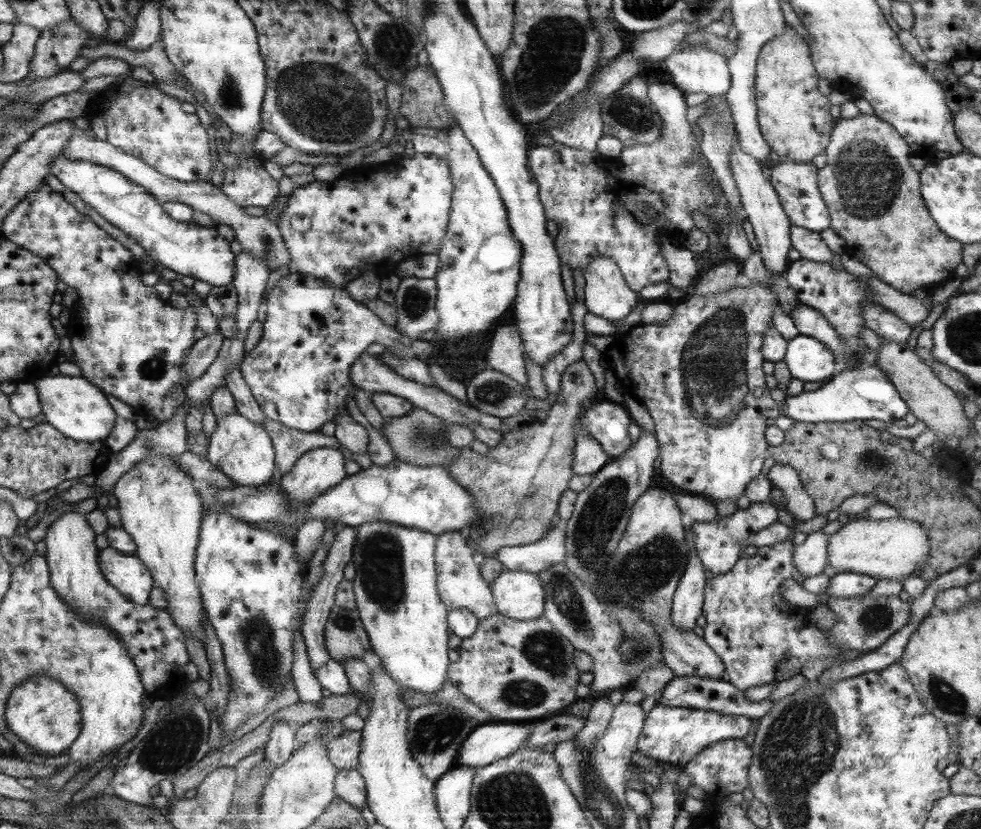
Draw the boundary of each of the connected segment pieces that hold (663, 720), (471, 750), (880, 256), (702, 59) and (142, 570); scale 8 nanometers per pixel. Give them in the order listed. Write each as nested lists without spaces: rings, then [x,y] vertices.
[[[657,704],[647,713],[637,752],[653,758],[662,765],[672,764],[683,767],[705,746],[729,738],[746,738],[753,726],[755,725],[752,719],[746,718],[746,716],[728,716],[711,710]]]
[[[522,724],[474,726],[459,750],[456,765],[476,769],[491,765],[524,748],[530,736],[531,726]]]
[[[860,113],[854,118],[838,119],[825,150],[826,166],[819,170],[819,189],[831,213],[832,230],[844,238],[847,251],[868,265],[878,278],[906,294],[918,288],[931,291],[945,281],[957,280],[955,270],[964,252],[964,243],[944,234],[922,202],[921,178],[908,162],[910,149],[911,145],[891,124],[875,114]]]
[[[695,44],[684,51],[676,50],[664,61],[673,84],[684,94],[704,92],[724,96],[731,89],[731,71],[727,59],[707,46]]]
[[[110,545],[101,550],[99,561],[108,580],[122,594],[136,604],[149,604],[148,597],[156,586],[151,570],[142,559]]]

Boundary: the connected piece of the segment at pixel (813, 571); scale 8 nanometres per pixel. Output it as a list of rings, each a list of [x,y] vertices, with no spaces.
[[[818,531],[808,535],[804,544],[795,546],[795,567],[805,578],[824,572],[829,559],[828,538]]]

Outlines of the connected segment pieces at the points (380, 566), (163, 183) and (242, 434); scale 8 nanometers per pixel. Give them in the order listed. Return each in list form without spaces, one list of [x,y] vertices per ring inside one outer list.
[[[374,521],[367,522],[363,525],[355,527],[356,530],[356,545],[354,546],[354,553],[351,561],[355,564],[357,573],[352,580],[353,593],[355,594],[355,601],[357,602],[357,611],[361,618],[361,623],[365,627],[368,638],[371,642],[371,648],[380,658],[381,666],[386,667],[392,679],[400,684],[402,688],[411,688],[416,692],[423,692],[424,694],[432,694],[436,690],[442,690],[444,682],[446,682],[446,674],[450,673],[448,664],[448,625],[446,624],[446,616],[450,610],[446,603],[442,602],[438,589],[438,573],[435,566],[435,548],[438,541],[436,536],[427,531],[417,530],[415,527],[400,526],[396,522]]]
[[[83,127],[80,128],[80,131],[70,141],[64,155],[70,160],[104,165],[125,174],[128,178],[132,179],[132,182],[142,185],[148,191],[148,194],[152,194],[160,204],[166,202],[182,202],[191,206],[193,210],[208,214],[208,216],[211,216],[219,224],[228,224],[232,230],[235,230],[234,236],[240,242],[240,246],[242,246],[242,254],[252,255],[255,258],[259,258],[259,260],[263,260],[267,271],[270,273],[282,268],[282,266],[289,266],[290,264],[291,256],[282,238],[278,221],[270,220],[270,218],[266,217],[266,214],[262,216],[246,214],[244,207],[236,204],[234,200],[230,200],[224,194],[224,189],[215,186],[210,180],[205,180],[204,182],[180,182],[174,180],[154,170],[144,161],[132,156],[132,154],[126,152],[124,149],[120,149],[119,146],[112,144],[109,140],[99,140],[96,136],[91,136],[87,131],[83,130]]]
[[[238,412],[216,422],[216,431],[210,436],[211,445],[207,449],[209,463],[238,486],[258,487],[271,481],[277,470],[276,455],[275,446],[266,430]]]

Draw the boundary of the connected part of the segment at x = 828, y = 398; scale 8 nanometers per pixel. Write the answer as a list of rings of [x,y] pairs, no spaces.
[[[878,365],[867,368],[844,369],[831,380],[812,392],[802,391],[798,396],[787,396],[780,412],[787,418],[799,422],[849,422],[878,420],[892,423],[904,418],[909,412],[904,399],[900,399],[890,377]]]

